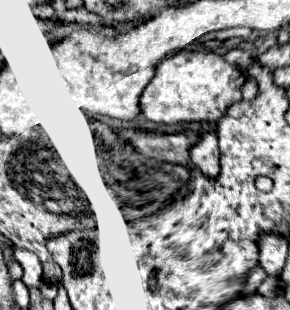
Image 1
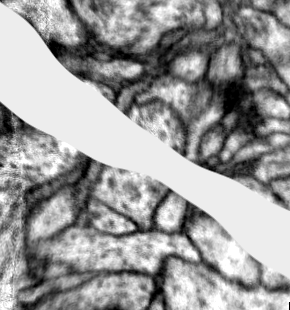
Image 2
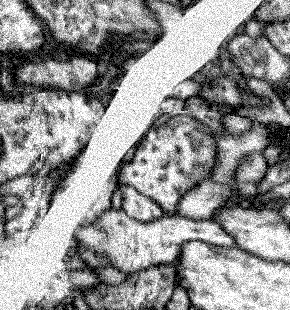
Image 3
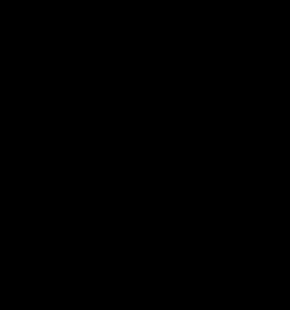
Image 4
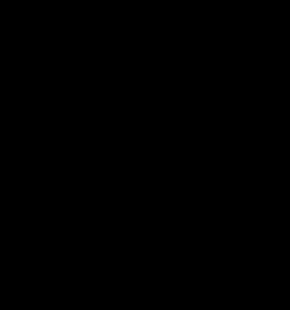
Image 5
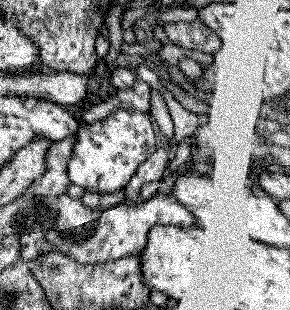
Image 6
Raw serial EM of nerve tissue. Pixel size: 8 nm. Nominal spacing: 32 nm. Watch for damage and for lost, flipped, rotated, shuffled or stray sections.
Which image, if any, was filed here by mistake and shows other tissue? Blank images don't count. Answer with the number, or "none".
1

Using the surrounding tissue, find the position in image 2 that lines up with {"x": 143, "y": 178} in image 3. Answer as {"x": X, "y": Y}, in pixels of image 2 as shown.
{"x": 114, "y": 198}

